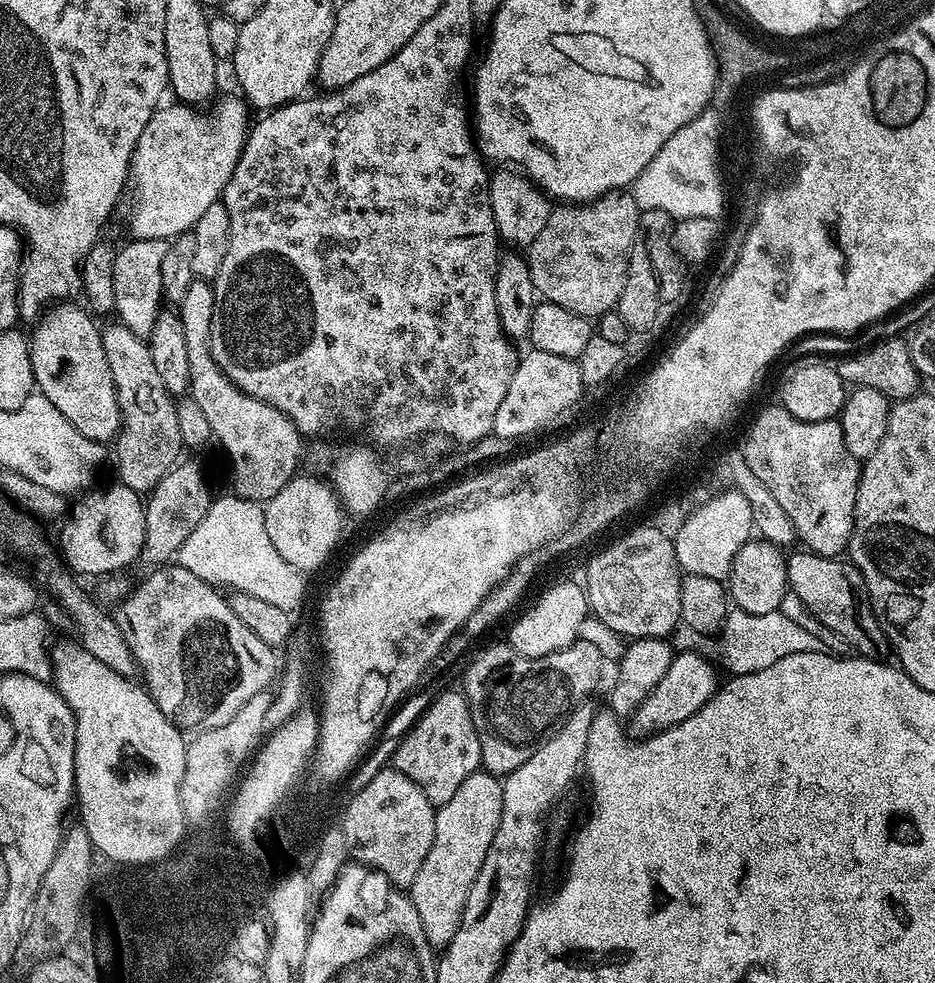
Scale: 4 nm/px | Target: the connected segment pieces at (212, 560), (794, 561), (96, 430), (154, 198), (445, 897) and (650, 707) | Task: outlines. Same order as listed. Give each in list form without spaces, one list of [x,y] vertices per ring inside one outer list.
[[[235,494],[227,495],[209,503],[202,522],[178,553],[179,563],[207,584],[245,592],[291,613],[304,600],[305,573],[286,562],[270,542],[261,505]]]
[[[807,550],[799,551],[793,551],[793,556],[787,557],[786,574],[789,589],[798,594],[798,598],[802,598],[802,606],[806,606],[806,610],[810,610],[810,614],[814,614],[818,622],[830,626],[830,630],[841,636],[845,645],[856,651],[853,653],[864,658],[887,657],[884,655],[889,655],[890,652],[888,635],[884,632],[882,621],[872,610],[866,582],[855,564],[844,558],[818,556]]]
[[[76,302],[57,303],[35,325],[36,333],[31,333],[30,347],[36,388],[66,414],[66,422],[70,422],[78,434],[86,434],[91,440],[112,442],[120,434],[118,394],[102,346],[101,325],[81,308]]]
[[[239,95],[236,96],[228,96],[225,100],[217,99],[211,105],[212,117],[209,120],[199,116],[195,107],[172,102],[169,108],[157,108],[150,122],[146,122],[146,130],[142,130],[130,161],[130,188],[132,186],[136,191],[131,233],[135,239],[171,242],[184,232],[191,232],[203,212],[223,197],[226,182],[242,154],[244,141],[250,131],[249,105]]]
[[[477,770],[466,778],[466,782],[462,782],[462,786],[458,786],[450,802],[436,808],[434,842],[410,889],[414,910],[418,910],[418,918],[422,918],[422,930],[433,949],[443,950],[450,938],[458,934],[470,886],[474,886],[474,880],[482,870],[486,850],[490,850],[494,830],[498,830],[498,818],[502,818],[501,781],[501,777]]]
[[[676,652],[670,662],[670,670],[662,674],[662,682],[654,686],[654,690],[642,702],[642,706],[638,706],[638,710],[632,713],[631,735],[636,738],[655,736],[657,732],[665,732],[667,728],[678,726],[678,722],[686,722],[686,718],[693,716],[716,692],[718,679],[716,680],[715,671],[717,672],[717,669],[707,655]]]

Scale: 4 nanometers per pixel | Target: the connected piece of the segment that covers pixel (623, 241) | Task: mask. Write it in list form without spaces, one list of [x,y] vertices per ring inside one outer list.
[[[613,190],[587,206],[553,207],[550,218],[546,218],[545,229],[542,234],[538,234],[538,238],[526,252],[530,278],[537,293],[547,303],[557,304],[562,310],[570,310],[579,316],[598,318],[613,311],[624,293],[624,279],[628,276],[630,253],[638,244],[636,236],[641,235],[641,211],[628,190]]]

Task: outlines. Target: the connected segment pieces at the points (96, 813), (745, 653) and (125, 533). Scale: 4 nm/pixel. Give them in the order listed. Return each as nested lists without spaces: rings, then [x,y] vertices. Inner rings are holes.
[[[79,643],[60,644],[57,648],[55,645],[50,656],[50,680],[56,693],[70,706],[72,717],[76,720],[76,749],[74,750],[76,787],[74,789],[74,800],[77,805],[80,803],[78,820],[79,823],[84,825],[86,834],[90,834],[93,849],[108,860],[124,865],[156,865],[160,861],[169,859],[180,848],[186,836],[186,833],[184,834],[186,821],[180,805],[180,783],[182,782],[182,770],[186,770],[186,750],[188,749],[185,733],[175,724],[171,724],[166,718],[166,714],[162,714],[162,710],[158,710],[158,706],[152,695],[148,693],[147,687],[141,686],[139,683],[136,685],[137,681],[135,679],[122,674],[114,674],[114,670],[110,670],[110,666],[98,662],[98,658],[94,658],[94,654],[90,654],[86,649],[81,648]]]
[[[733,607],[728,611],[718,639],[715,656],[717,665],[722,670],[728,670],[732,676],[745,676],[768,669],[789,654],[828,653],[823,641],[819,641],[810,630],[803,629],[798,622],[791,621],[779,609],[767,614],[749,614],[741,608]]]
[[[113,482],[109,488],[93,487],[79,497],[80,500],[67,513],[68,521],[60,532],[59,555],[63,563],[77,577],[104,578],[116,574],[127,564],[136,564],[144,545],[144,509],[141,493],[130,486]]]

